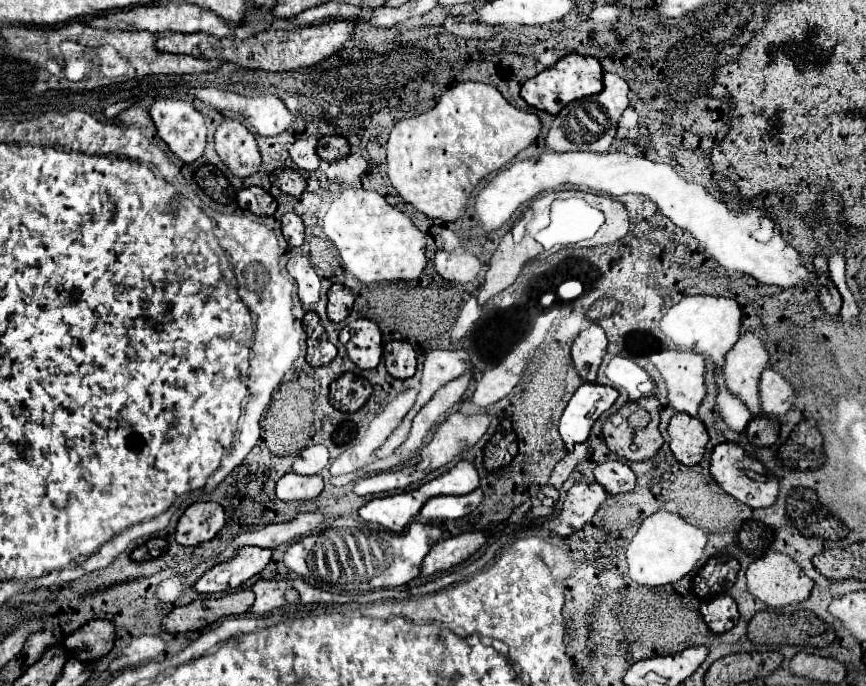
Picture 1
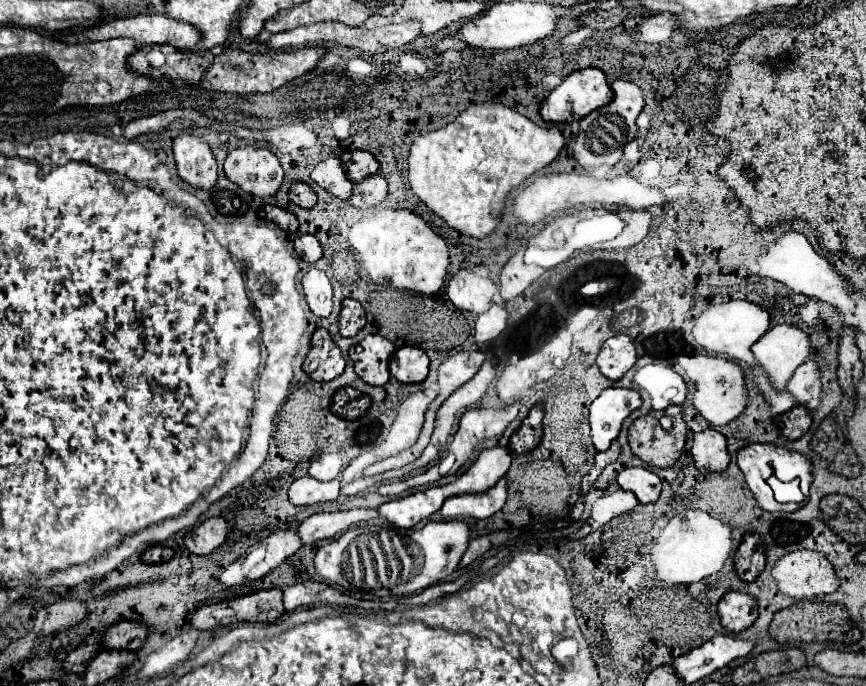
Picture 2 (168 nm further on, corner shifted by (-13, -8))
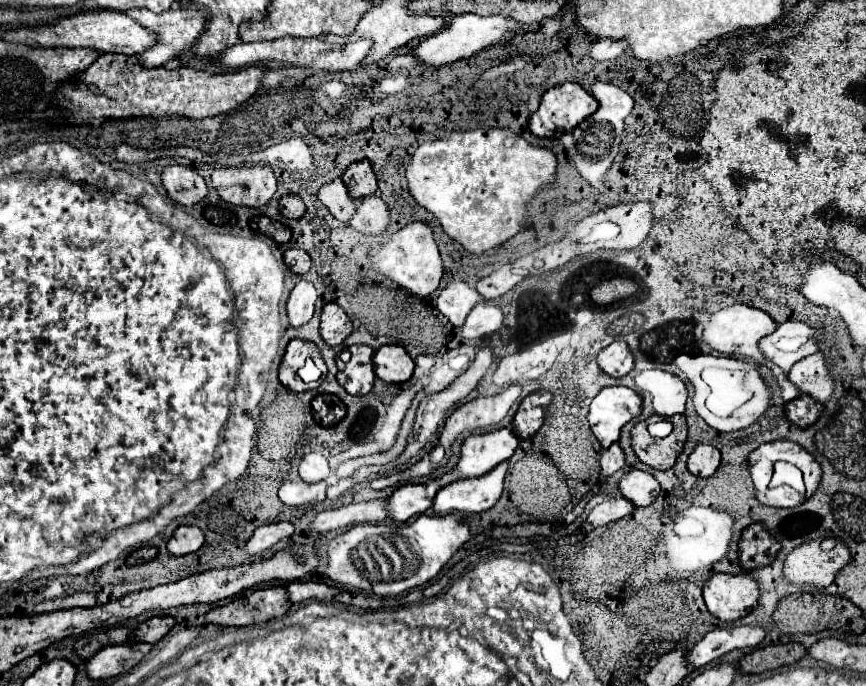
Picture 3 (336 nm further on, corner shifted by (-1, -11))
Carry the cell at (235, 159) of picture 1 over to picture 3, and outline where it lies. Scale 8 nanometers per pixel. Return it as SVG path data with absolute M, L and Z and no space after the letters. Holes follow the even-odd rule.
M270 166L220 168L214 170L212 182L222 200L252 208L264 206L276 192L276 178Z

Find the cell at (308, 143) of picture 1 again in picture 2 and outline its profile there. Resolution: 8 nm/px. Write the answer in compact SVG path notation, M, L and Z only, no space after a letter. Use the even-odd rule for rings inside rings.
M328 157L326 161L318 163L312 169L312 181L316 181L320 187L324 187L326 191L330 191L332 195L336 195L342 201L348 201L348 197L352 195L352 181L348 181L348 175L344 173L344 167L340 165L338 157Z

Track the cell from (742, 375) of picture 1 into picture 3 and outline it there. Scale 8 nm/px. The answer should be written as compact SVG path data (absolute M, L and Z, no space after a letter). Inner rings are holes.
M804 322L778 324L778 328L772 334L764 336L758 342L758 348L766 356L766 360L778 364L784 370L784 374L788 374L798 360L818 350L814 330Z

